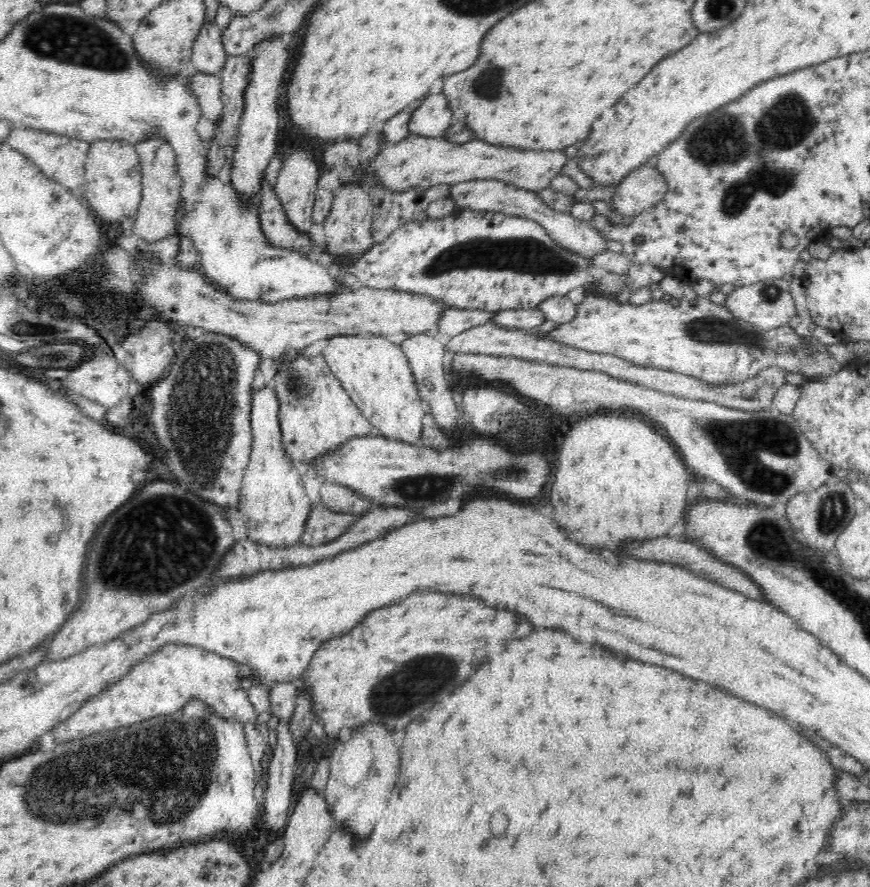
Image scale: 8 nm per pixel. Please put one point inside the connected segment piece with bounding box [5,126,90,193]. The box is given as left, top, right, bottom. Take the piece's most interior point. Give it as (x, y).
(62, 158)

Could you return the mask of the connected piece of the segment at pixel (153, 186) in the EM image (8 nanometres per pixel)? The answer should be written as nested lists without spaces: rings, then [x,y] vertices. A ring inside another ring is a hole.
[[[158,135],[144,137],[135,144],[141,166],[141,193],[139,209],[135,214],[133,233],[148,243],[161,241],[169,236],[176,236],[175,215],[180,207],[182,179],[176,168],[176,153],[166,139]]]

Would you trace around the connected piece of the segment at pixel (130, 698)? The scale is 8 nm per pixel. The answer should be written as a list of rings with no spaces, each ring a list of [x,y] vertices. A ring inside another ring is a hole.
[[[166,643],[155,653],[146,655],[136,663],[122,679],[88,700],[74,716],[64,723],[58,723],[56,728],[52,727],[51,732],[55,740],[68,742],[70,738],[92,735],[90,732],[108,732],[154,716],[170,714],[178,708],[184,708],[184,704],[192,699],[202,701],[222,719],[240,724],[255,723],[258,713],[250,703],[247,691],[240,687],[243,672],[235,660],[228,660],[201,648]],[[62,724],[66,724],[66,736],[62,736]]]

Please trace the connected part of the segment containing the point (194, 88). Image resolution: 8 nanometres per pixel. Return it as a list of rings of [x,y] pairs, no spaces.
[[[192,70],[192,74],[187,77],[187,80],[189,80],[187,87],[197,98],[201,113],[216,124],[222,112],[221,78]]]

